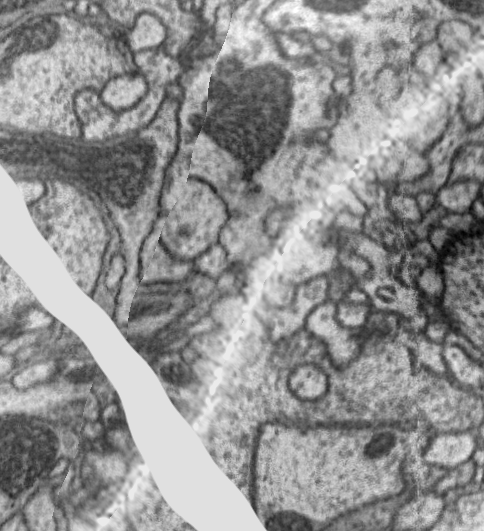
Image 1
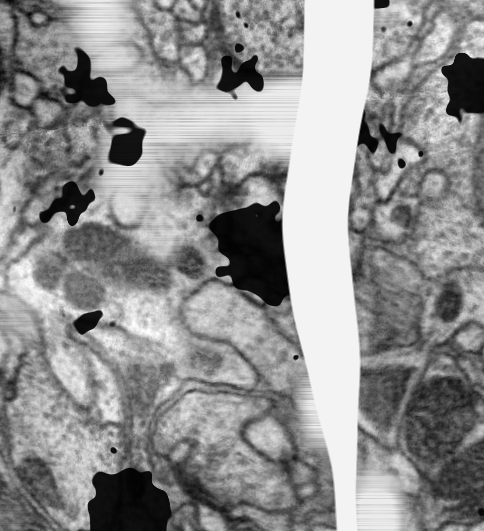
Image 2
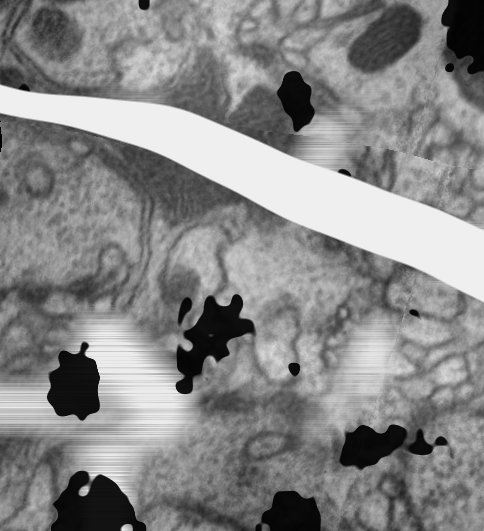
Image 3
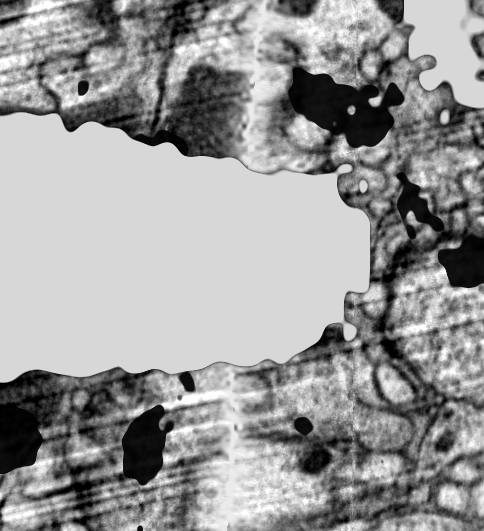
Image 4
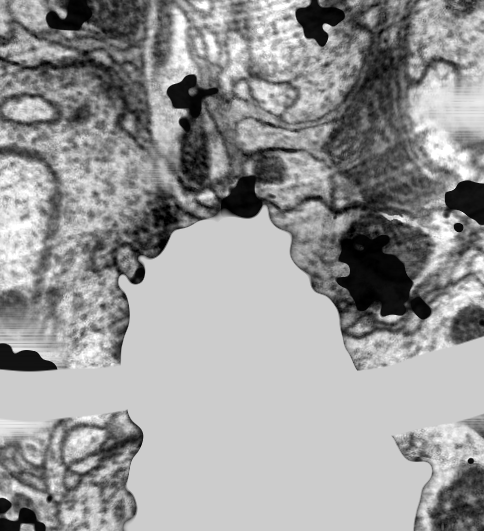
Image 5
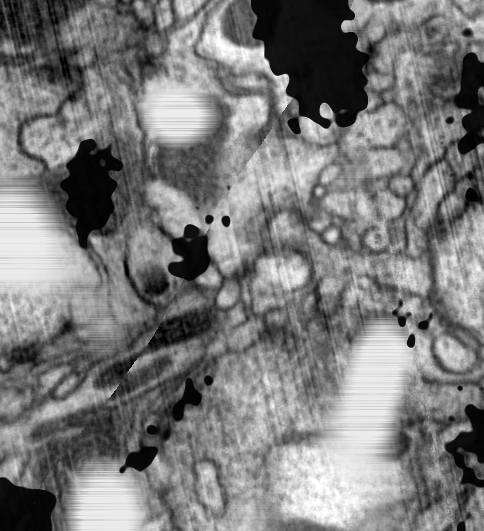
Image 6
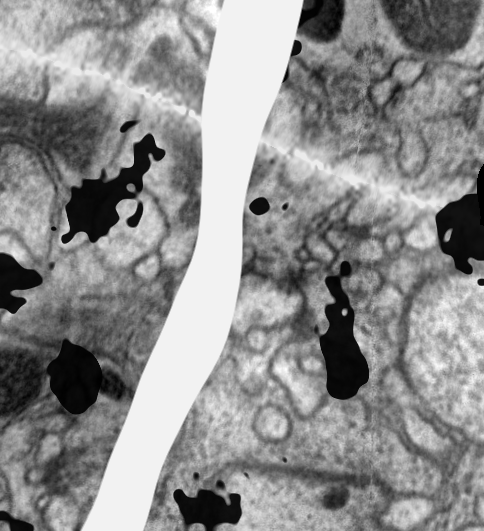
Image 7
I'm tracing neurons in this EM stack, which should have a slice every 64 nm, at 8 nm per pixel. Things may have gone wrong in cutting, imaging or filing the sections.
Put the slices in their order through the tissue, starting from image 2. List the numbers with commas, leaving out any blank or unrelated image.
2, 7, 1, 4, 6, 5, 3

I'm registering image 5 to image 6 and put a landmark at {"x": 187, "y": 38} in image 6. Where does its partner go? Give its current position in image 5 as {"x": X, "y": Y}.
{"x": 483, "y": 274}

